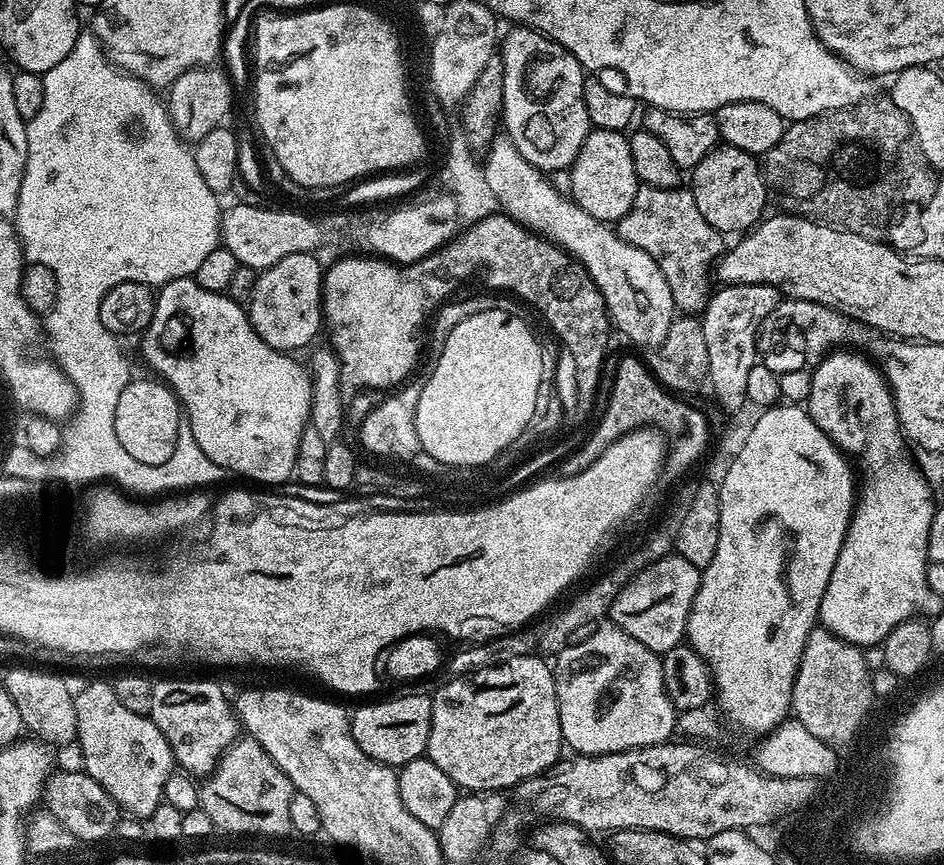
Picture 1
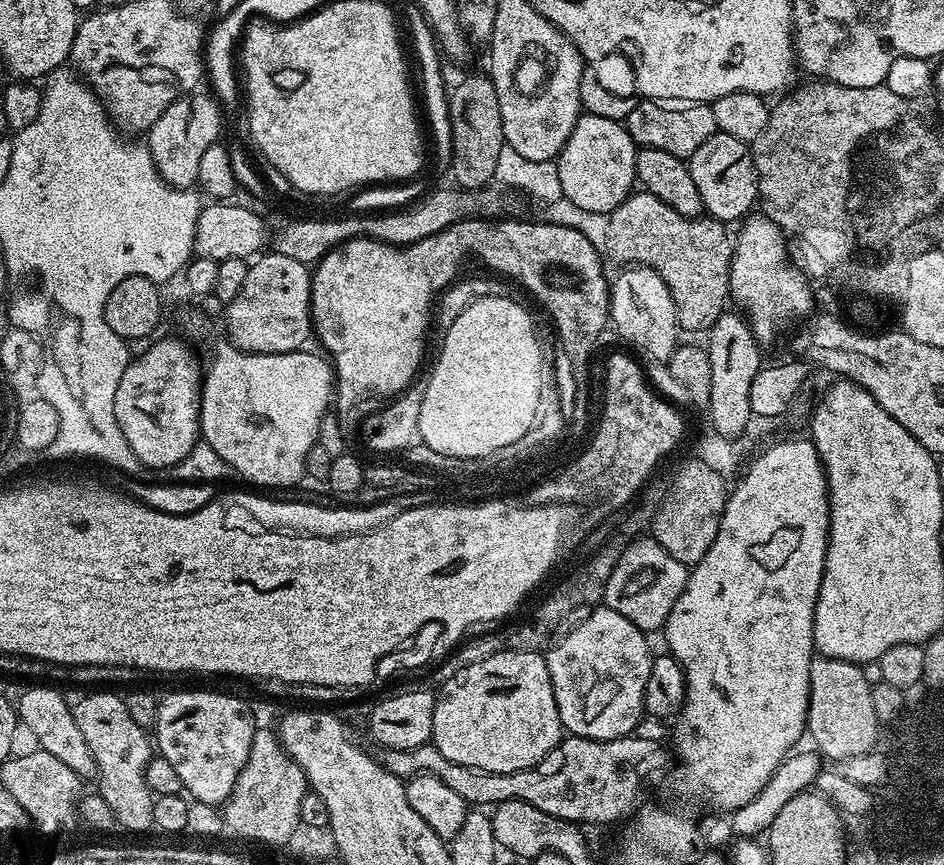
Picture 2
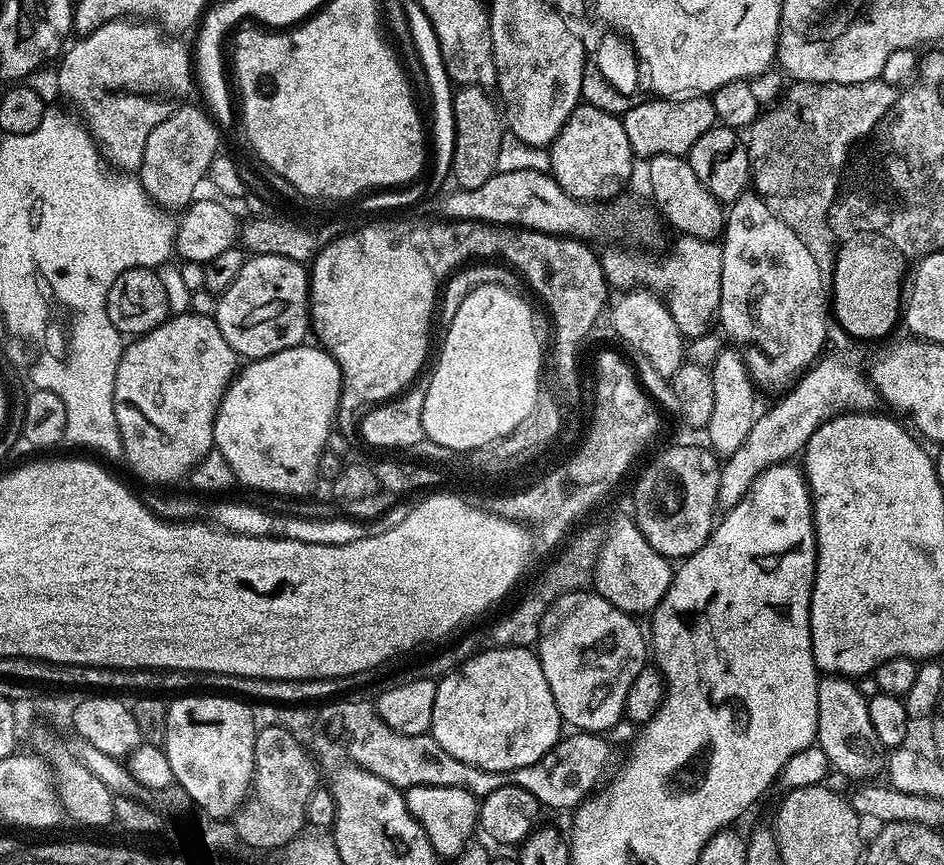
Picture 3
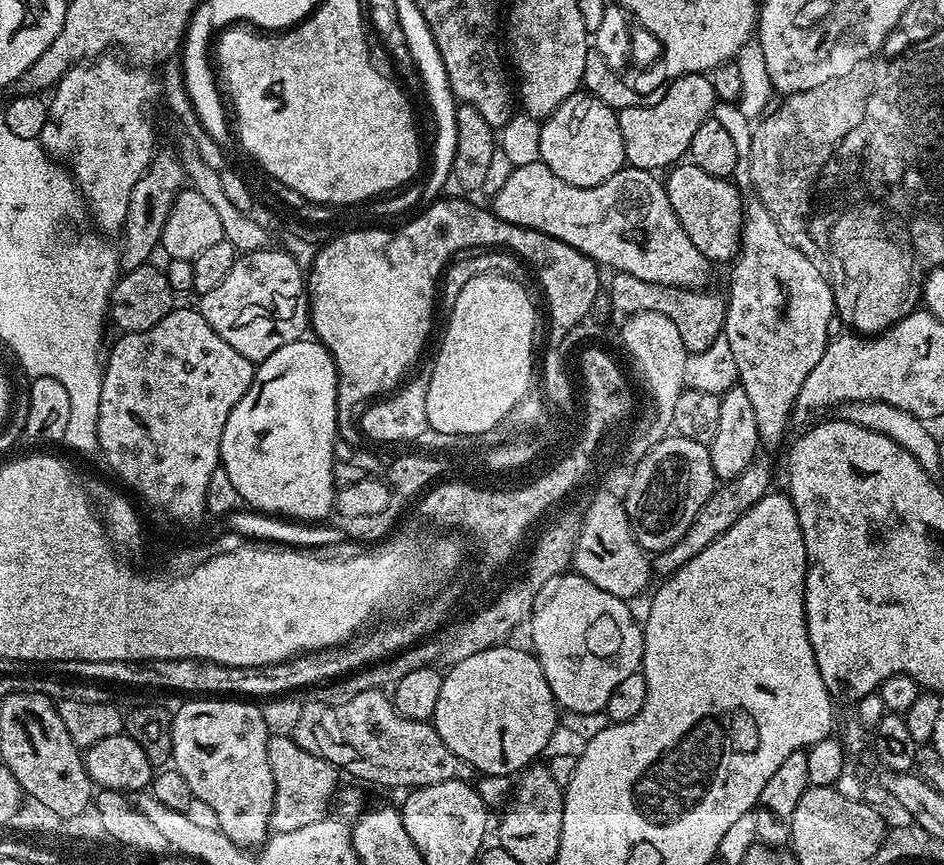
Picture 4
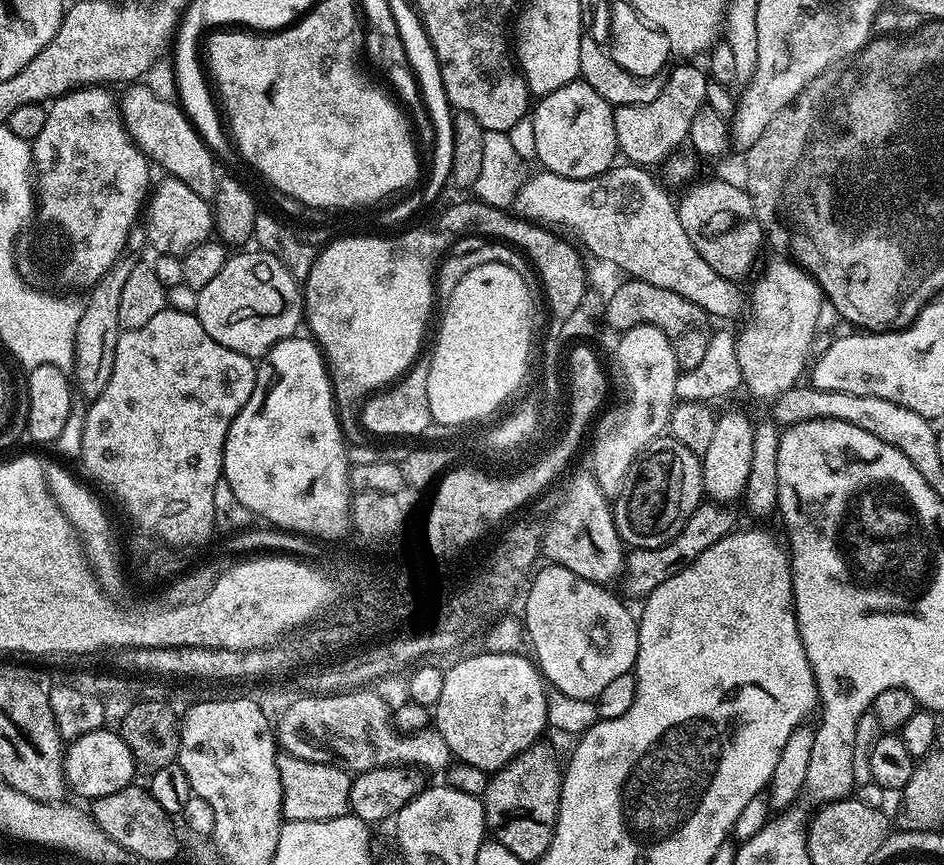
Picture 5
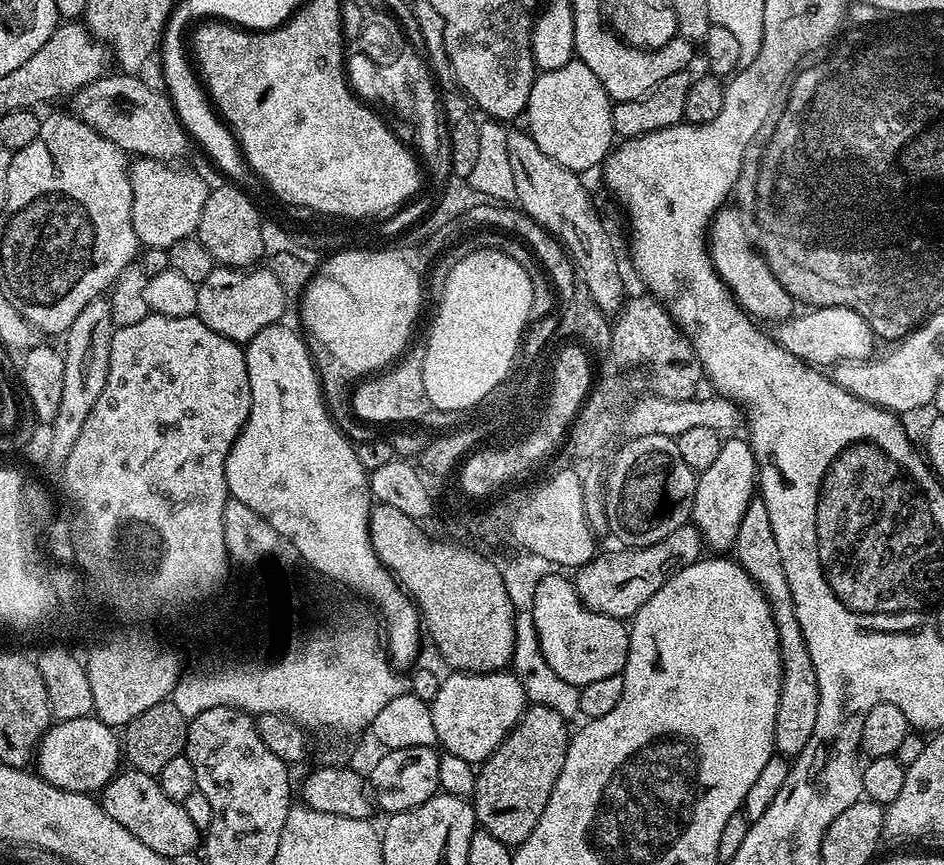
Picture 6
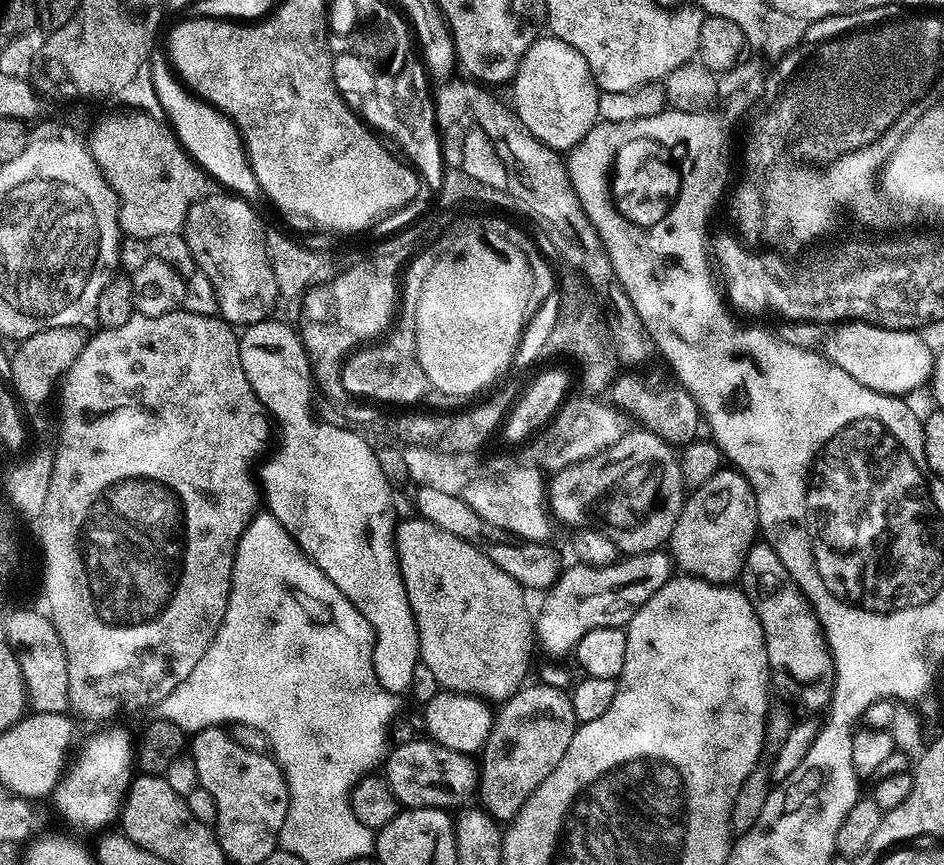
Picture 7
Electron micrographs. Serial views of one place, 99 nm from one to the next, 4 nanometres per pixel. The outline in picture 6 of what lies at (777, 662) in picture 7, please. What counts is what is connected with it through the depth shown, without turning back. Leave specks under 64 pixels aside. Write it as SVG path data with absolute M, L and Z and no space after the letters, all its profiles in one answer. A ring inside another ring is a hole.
M753 498L750 506L746 506L746 514L742 514L734 545L734 559L764 592L780 635L782 686L774 728L775 751L785 758L795 758L806 750L806 742L810 742L810 734L814 734L814 722L818 722L818 678L814 662L810 662L810 650L806 646L802 626L798 626L790 586L786 582L786 570L782 570L782 554L778 550L778 542L774 542L774 526L770 526L770 514L759 498Z

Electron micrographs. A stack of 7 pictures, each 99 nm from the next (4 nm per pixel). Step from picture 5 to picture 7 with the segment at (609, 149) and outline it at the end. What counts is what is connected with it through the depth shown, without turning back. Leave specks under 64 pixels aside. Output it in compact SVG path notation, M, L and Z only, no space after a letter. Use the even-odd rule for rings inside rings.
M541 35L520 59L520 66L510 81L511 107L525 122L534 138L564 154L583 143L600 120L600 94L596 79L586 66L586 58L566 46L557 36Z

